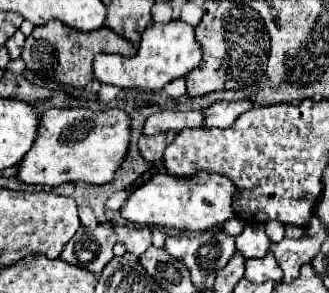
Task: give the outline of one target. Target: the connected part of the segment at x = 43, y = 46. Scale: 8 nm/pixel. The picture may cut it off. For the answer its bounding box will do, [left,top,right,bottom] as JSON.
[21,20,137,88]

